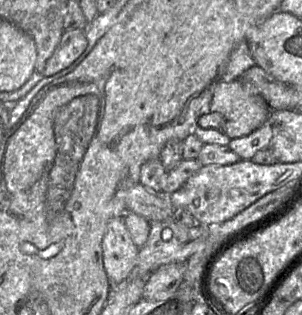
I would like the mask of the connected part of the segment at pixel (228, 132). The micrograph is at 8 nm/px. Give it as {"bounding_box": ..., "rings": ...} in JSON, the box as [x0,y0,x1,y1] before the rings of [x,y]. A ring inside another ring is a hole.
{"bounding_box":[209,79,272,139],"rings":[[[239,79],[218,82],[209,109],[222,115],[223,132],[230,139],[246,136],[258,129],[272,111],[259,94],[251,93]]]}

